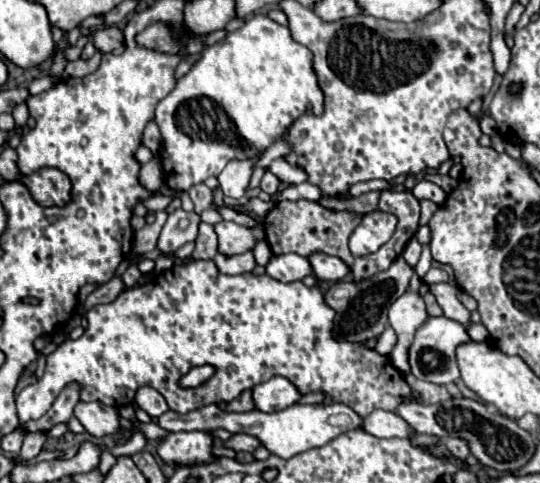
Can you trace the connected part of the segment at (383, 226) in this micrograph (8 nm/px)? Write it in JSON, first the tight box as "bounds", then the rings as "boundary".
{"bounds":[350,211,396,255],"boundary":[[[374,211],[362,217],[360,225],[350,237],[350,251],[352,255],[368,255],[374,253],[380,245],[384,245],[396,229],[396,217]]]}

